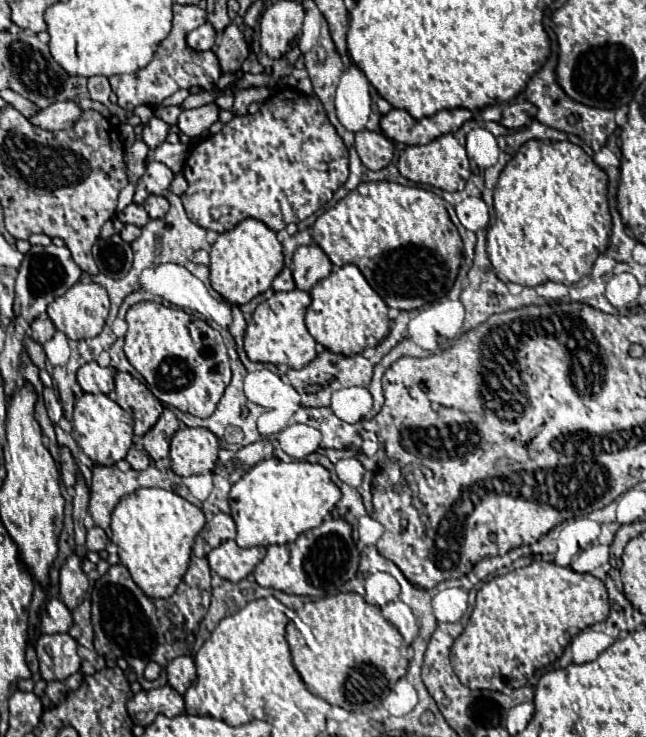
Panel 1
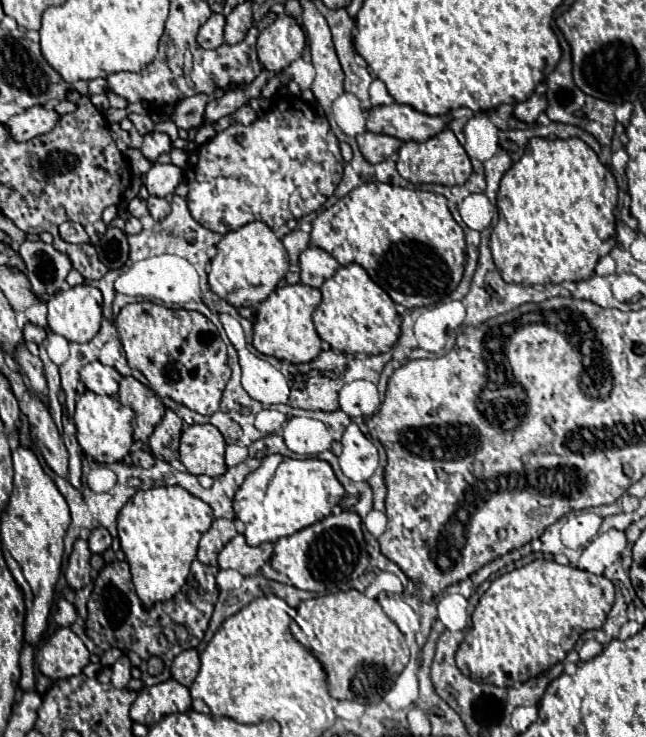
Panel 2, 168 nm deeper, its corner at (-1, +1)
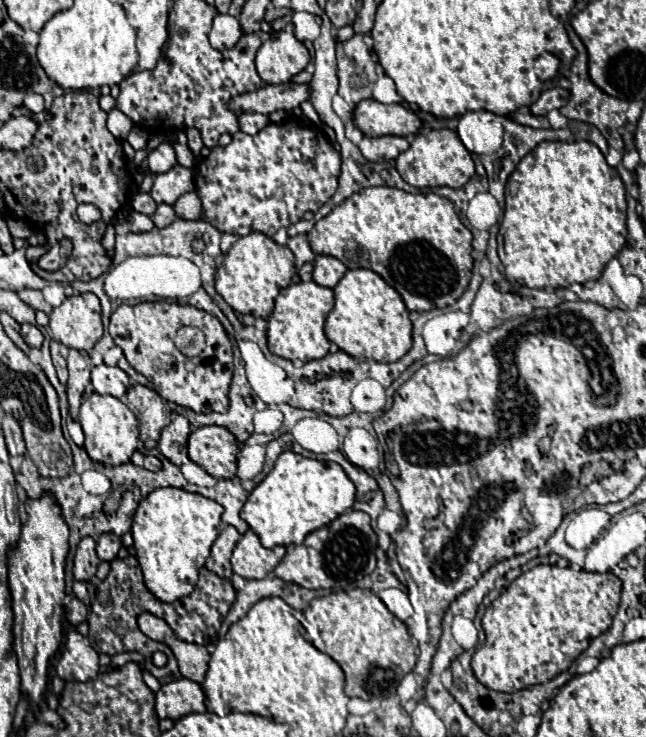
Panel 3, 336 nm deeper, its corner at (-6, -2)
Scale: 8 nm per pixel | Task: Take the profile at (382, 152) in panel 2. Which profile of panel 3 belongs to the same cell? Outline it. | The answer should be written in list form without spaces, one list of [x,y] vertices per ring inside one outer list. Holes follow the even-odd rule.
[[[364,136],[358,148],[364,154],[364,158],[368,158],[370,162],[382,164],[382,162],[398,158],[400,152],[408,150],[408,140],[400,136],[378,136],[378,138]]]

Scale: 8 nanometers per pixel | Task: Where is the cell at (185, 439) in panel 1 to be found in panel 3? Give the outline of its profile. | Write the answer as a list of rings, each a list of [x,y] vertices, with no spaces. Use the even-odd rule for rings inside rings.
[[[202,426],[188,438],[188,456],[214,478],[236,476],[236,438],[222,426]]]

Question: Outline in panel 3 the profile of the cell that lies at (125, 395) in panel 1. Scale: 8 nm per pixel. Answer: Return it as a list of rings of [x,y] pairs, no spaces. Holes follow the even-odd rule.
[[[134,384],[127,390],[126,396],[128,408],[136,412],[140,420],[140,440],[148,450],[152,450],[158,444],[160,432],[170,424],[172,412],[156,390],[150,390],[142,384]]]

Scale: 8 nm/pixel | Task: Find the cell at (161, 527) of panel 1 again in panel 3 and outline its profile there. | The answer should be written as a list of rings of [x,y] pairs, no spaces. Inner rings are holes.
[[[158,488],[138,504],[132,518],[136,558],[146,588],[158,600],[174,602],[194,590],[198,570],[210,556],[210,546],[220,532],[222,512],[224,508],[218,502],[180,488]]]

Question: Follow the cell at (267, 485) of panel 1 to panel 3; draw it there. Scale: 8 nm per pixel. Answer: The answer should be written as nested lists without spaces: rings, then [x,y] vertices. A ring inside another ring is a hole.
[[[282,452],[270,474],[252,490],[240,518],[248,522],[264,548],[300,544],[306,534],[330,524],[352,508],[356,488],[336,462],[302,458],[294,452]]]

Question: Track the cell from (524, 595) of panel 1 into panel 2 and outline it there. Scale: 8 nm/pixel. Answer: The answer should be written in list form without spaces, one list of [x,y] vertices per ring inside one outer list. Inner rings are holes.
[[[535,559],[533,563],[501,575],[479,599],[473,611],[473,625],[467,631],[457,651],[457,667],[475,683],[497,687],[511,687],[517,681],[527,681],[555,663],[563,661],[575,647],[581,633],[601,629],[613,605],[613,583],[603,575],[593,575],[569,565],[559,565],[549,559]]]

